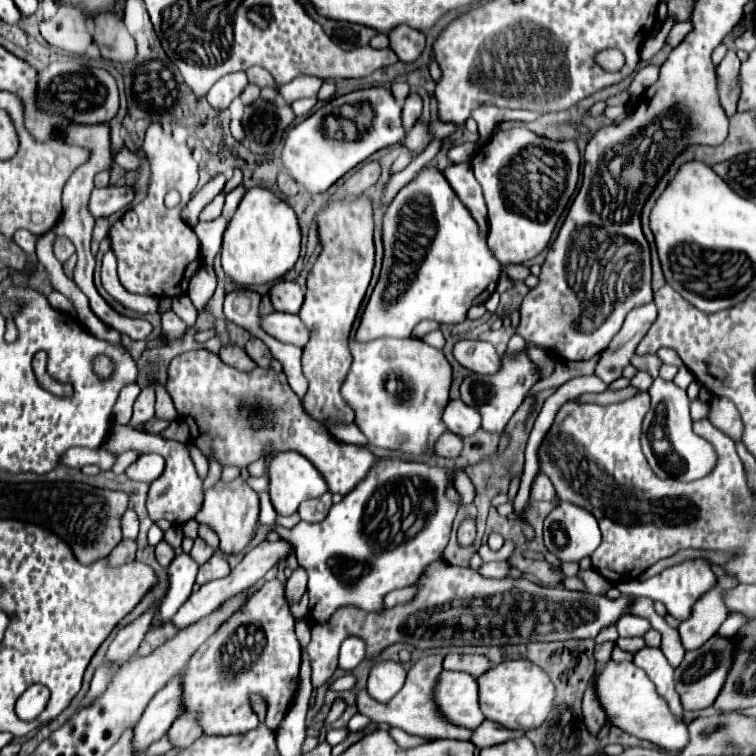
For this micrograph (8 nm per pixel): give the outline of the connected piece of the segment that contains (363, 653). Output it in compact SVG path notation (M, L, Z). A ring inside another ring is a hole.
M343 643L339 651L339 667L343 671L355 669L359 663L363 663L367 657L367 643Z

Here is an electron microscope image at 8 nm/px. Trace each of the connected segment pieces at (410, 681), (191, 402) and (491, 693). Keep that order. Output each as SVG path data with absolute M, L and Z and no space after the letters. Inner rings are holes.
M425 655L421 659L417 659L409 671L407 671L407 679L403 689L389 701L389 703L379 703L375 701L367 689L357 691L357 707L359 713L367 715L371 721L375 723L387 723L391 727L399 727L411 735L419 735L425 739L439 739L439 737L449 737L449 739L461 739L461 741L469 741L471 735L475 733L475 729L467 729L467 727L457 727L455 723L451 723L437 707L435 703L435 683L439 683L439 675L443 671L441 667L443 663L443 655Z
M181 353L169 365L165 389L173 397L179 419L189 425L191 441L205 455L213 451L213 457L223 465L247 467L261 457L263 445L273 443L275 451L297 451L305 455L325 477L331 493L347 495L367 477L377 461L367 447L341 443L329 435L327 427L303 409L283 373L257 367L239 375L237 369L225 365L215 353Z
M511 659L503 661L487 675L481 675L479 679L479 705L483 707L483 713L487 719L501 723L507 729L537 729L547 721L547 715L555 707L555 685L549 679L549 675L537 667L535 663L529 663L527 659Z

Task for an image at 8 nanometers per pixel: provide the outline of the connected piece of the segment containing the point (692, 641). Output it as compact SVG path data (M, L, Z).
M717 565L713 567L713 571L717 575L715 589L711 589L701 599L701 603L695 603L691 619L687 619L687 623L681 623L677 629L685 651L695 651L697 647L701 647L707 639L711 639L717 633L721 623L727 619L729 611L723 603L723 591L735 587L737 583L731 583L731 579L727 579L727 575L723 575L723 571L719 571Z

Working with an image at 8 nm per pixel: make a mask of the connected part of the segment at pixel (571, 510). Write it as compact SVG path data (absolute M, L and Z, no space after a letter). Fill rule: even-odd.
M561 501L545 517L545 547L561 561L581 561L601 543L597 519L583 507Z

